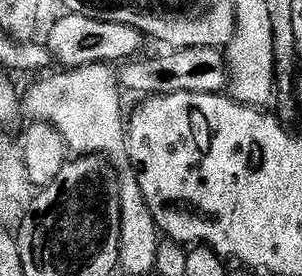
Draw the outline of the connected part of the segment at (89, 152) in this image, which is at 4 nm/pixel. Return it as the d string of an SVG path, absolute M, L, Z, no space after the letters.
M98 62L88 66L64 69L63 74L43 78L22 95L28 119L44 122L63 138L64 147L75 156L104 156L122 147L125 142L125 110L116 71Z

